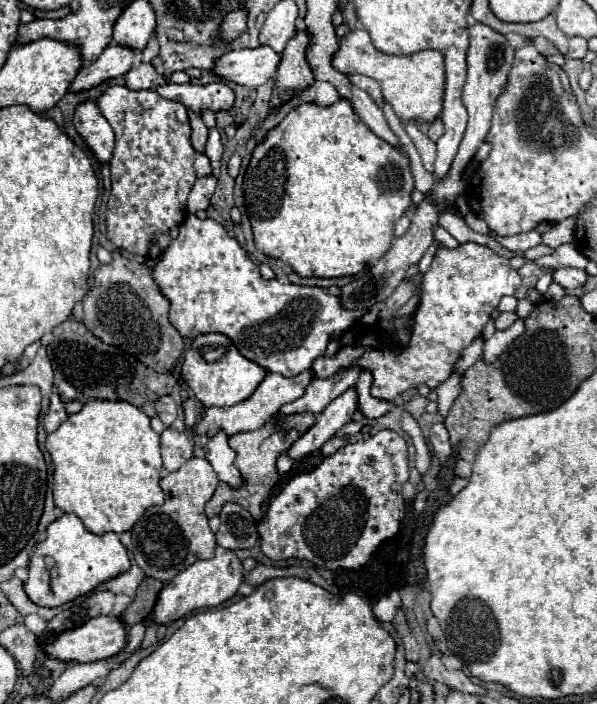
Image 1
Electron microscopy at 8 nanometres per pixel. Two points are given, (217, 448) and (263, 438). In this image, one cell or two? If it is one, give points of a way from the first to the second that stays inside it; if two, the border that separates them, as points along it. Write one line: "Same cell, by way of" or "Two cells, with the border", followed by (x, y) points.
Two cells, with the border (220, 483), (225, 483), (228, 487), (234, 489), (242, 488), (244, 484), (243, 477), (235, 466), (236, 454), (229, 446), (228, 437)

